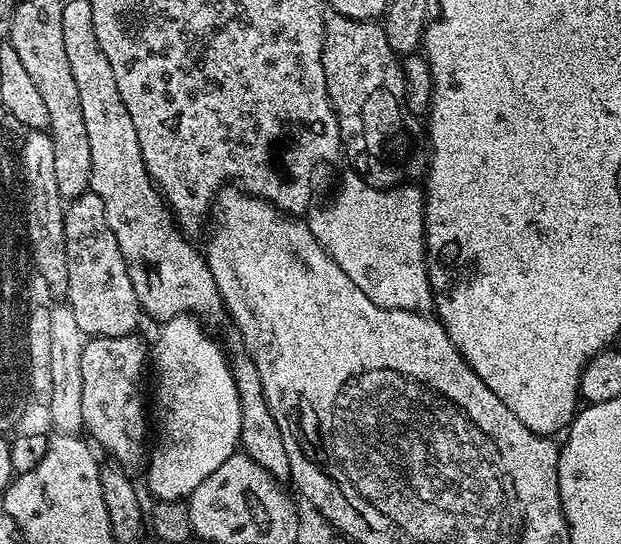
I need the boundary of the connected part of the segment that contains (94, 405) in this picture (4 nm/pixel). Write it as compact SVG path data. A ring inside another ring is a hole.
M137 333L129 334L128 336L116 336L115 338L90 338L84 348L84 354L80 356L80 377L82 377L82 387L84 387L84 420L82 421L85 433L90 433L94 437L93 445L95 447L103 446L106 449L106 454L113 465L127 471L135 472L134 470L141 471L148 462L148 438L146 442L146 418L148 422L148 410L142 407L142 373L147 373L148 370L148 346L138 339Z

